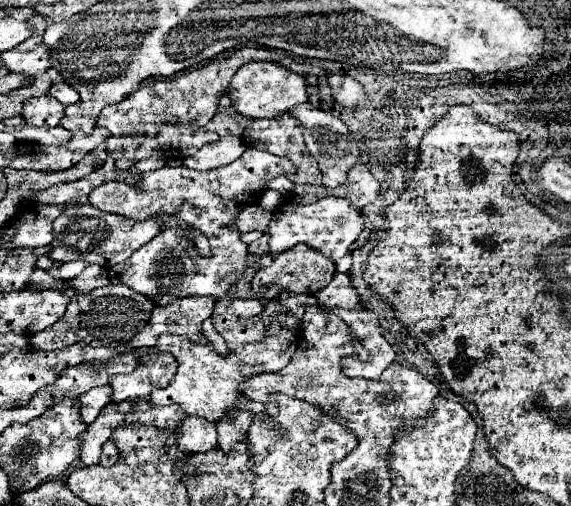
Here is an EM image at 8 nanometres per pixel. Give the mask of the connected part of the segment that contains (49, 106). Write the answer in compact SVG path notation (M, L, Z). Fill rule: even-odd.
M43 95L43 97L29 97L23 105L23 117L25 123L35 125L35 127L57 127L59 121L63 119L65 105L61 105L55 97Z

